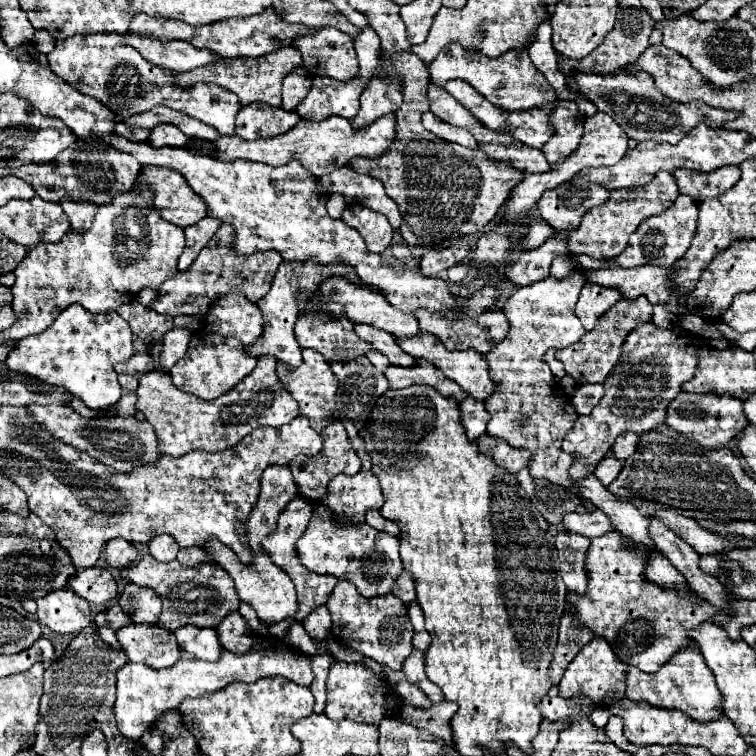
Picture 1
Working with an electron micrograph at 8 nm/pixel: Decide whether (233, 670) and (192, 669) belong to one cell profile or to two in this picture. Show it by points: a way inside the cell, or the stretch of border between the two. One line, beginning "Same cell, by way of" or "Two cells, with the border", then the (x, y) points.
Same cell, by way of (213, 668)

